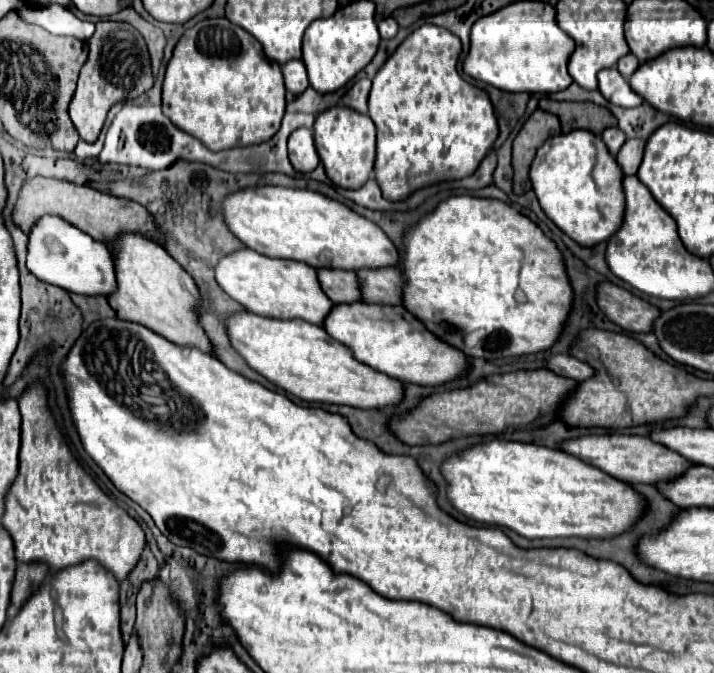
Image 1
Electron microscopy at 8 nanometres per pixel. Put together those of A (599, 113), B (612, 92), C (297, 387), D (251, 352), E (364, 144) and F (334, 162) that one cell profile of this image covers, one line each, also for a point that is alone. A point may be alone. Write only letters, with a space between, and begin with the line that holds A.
A
B
C D
E F

